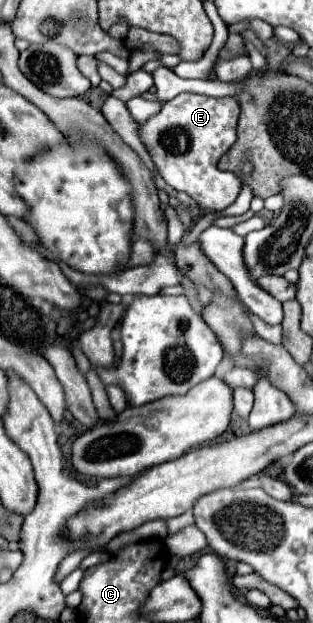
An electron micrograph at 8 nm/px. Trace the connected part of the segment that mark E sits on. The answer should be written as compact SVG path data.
M181 93L167 101L161 111L151 115L145 123L139 123L139 137L167 185L185 191L207 211L223 211L235 203L241 191L239 177L217 169L221 155L225 155L237 141L237 119L239 103L231 97Z

